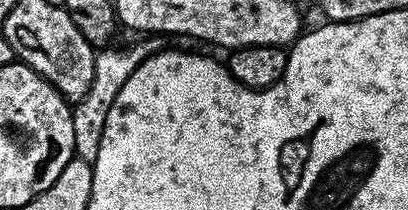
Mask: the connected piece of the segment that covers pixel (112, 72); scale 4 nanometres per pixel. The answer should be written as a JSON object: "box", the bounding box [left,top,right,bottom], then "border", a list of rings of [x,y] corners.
{"box":[72,34,166,163],"border":[[[149,34],[140,37],[139,40],[127,47],[125,50],[113,50],[105,48],[95,55],[93,83],[89,94],[85,98],[76,101],[72,109],[73,134],[75,153],[78,159],[87,163],[94,163],[97,152],[100,149],[101,134],[104,133],[105,119],[108,118],[109,110],[112,109],[113,102],[116,101],[117,94],[121,87],[128,81],[133,70],[153,55],[166,47],[166,37],[161,34]]]}

